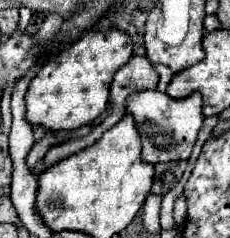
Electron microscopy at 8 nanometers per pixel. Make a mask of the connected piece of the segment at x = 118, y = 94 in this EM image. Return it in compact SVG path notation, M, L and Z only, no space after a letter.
M133 56L119 72L115 72L113 84L111 84L111 114L107 120L95 128L95 132L105 132L111 126L115 126L125 116L125 100L133 92L141 90L155 90L159 82L159 74L151 66L151 62L143 56Z

